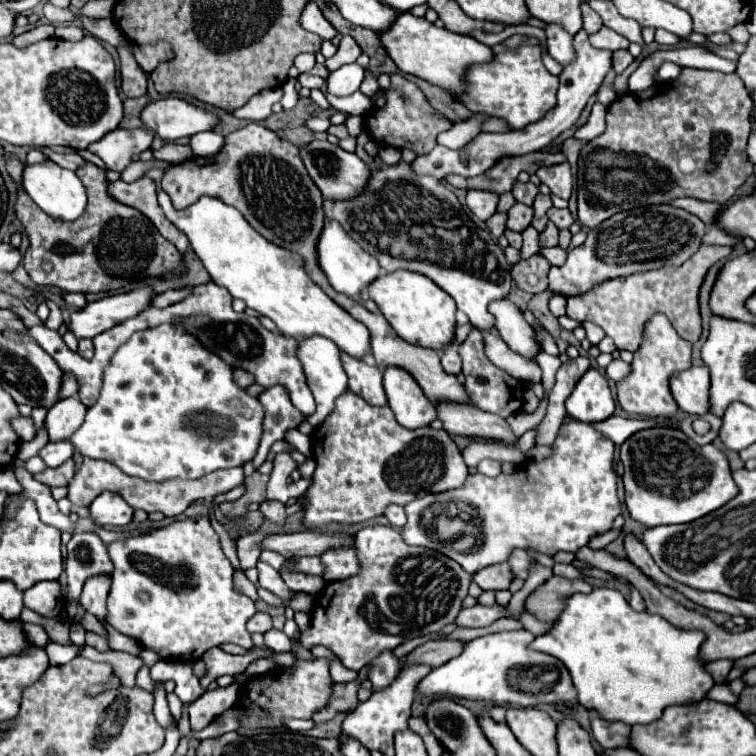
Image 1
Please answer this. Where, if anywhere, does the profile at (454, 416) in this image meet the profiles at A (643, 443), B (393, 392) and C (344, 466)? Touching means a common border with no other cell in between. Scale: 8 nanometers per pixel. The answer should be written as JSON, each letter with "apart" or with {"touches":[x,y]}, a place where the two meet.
{"A":"apart","B":{"touches":[435,411]},"C":{"touches":[447,431]}}

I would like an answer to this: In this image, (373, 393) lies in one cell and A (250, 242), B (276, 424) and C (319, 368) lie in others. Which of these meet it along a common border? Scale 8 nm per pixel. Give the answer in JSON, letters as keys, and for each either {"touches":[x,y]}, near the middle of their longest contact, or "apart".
{"A":{"touches":[351,355]},"B":"apart","C":{"touches":[343,369]}}

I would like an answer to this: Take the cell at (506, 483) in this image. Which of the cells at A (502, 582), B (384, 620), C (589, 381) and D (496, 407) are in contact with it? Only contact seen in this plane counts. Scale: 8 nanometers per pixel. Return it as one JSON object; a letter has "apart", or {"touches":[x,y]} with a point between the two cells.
{"A":{"touches":[489,566]},"B":{"touches":[461,565]},"C":{"touches":[583,422]},"D":"apart"}

